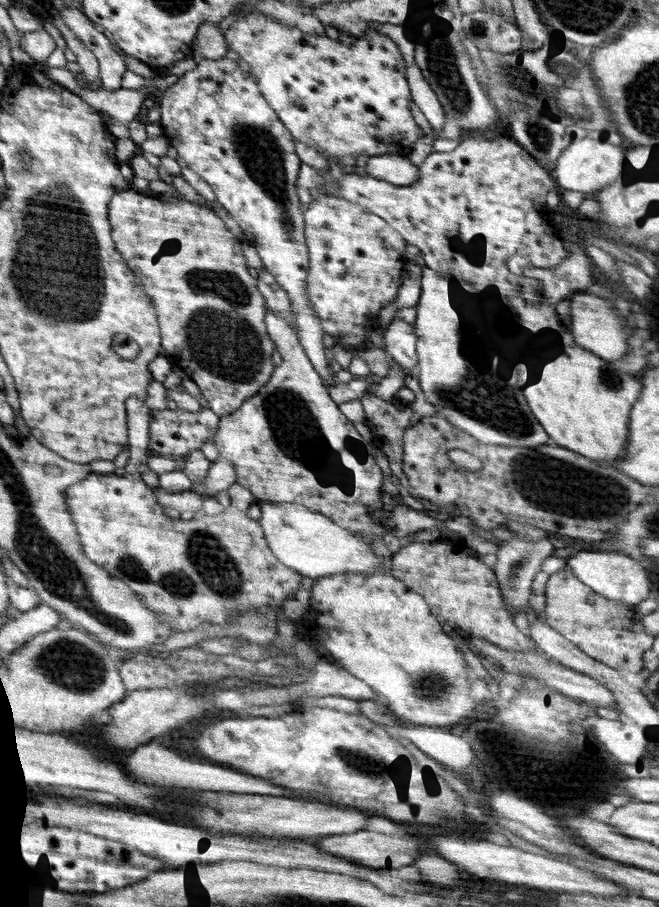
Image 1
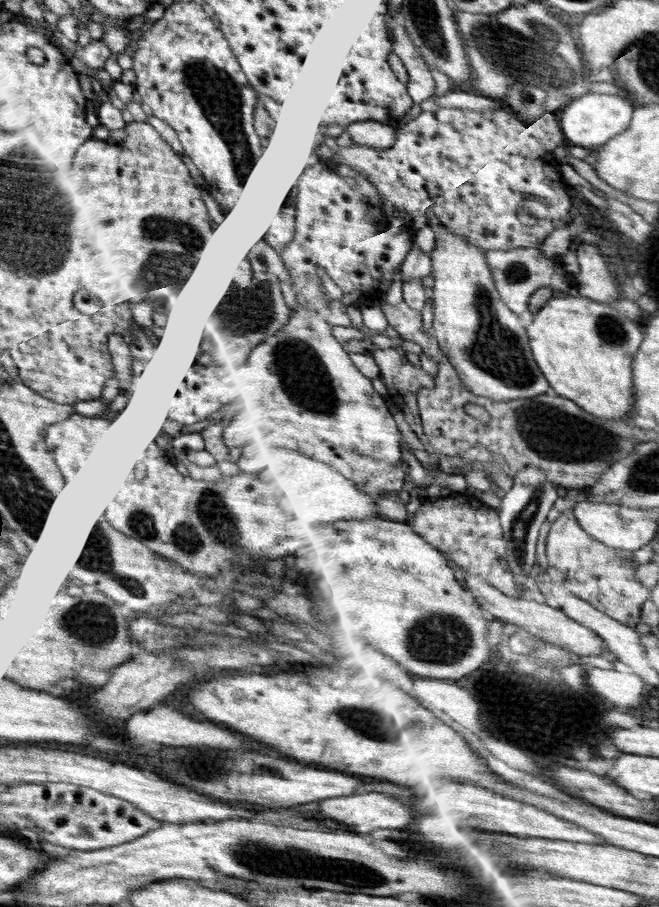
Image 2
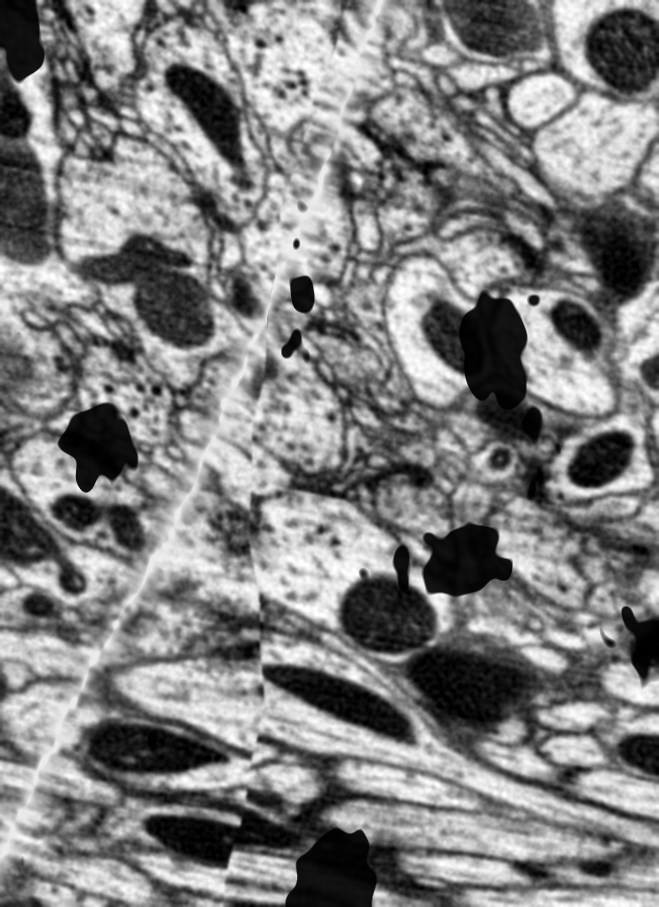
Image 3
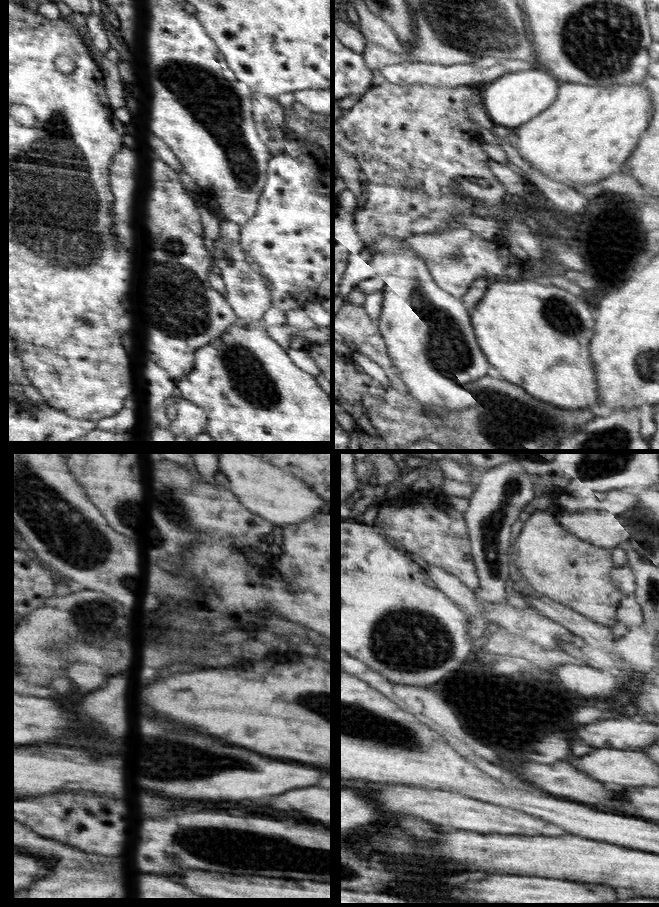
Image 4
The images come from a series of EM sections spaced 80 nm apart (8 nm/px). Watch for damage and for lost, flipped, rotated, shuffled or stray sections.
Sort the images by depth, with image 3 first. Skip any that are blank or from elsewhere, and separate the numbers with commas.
3, 4, 2, 1

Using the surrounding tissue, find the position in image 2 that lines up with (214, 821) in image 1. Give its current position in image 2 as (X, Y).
(223, 782)

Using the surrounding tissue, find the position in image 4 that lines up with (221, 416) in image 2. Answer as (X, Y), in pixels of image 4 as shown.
(158, 408)

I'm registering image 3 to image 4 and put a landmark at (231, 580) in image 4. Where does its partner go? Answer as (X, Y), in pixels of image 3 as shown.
(205, 570)

